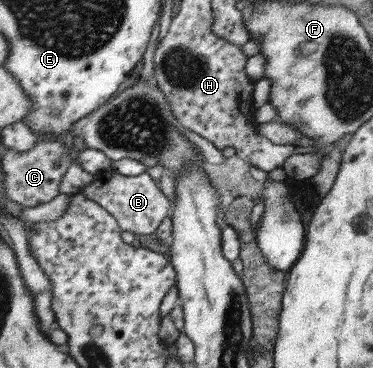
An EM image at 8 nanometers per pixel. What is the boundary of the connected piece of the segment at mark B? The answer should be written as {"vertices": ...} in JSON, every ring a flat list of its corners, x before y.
{"vertices":[[114,173,108,178,93,180,79,191,88,200,100,203,108,213,111,213,119,223,122,231,132,232,134,235,152,235,157,233,164,219,168,217,173,204,162,194,150,174,142,173,140,176,124,176]]}

